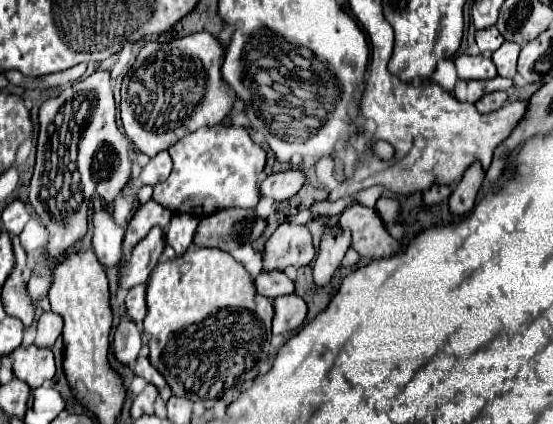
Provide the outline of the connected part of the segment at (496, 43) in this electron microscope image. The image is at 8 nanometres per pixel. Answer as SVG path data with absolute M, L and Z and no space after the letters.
M488 27L482 31L476 31L476 43L478 43L482 53L484 51L496 51L504 43L504 37L500 35L500 31L496 27Z

